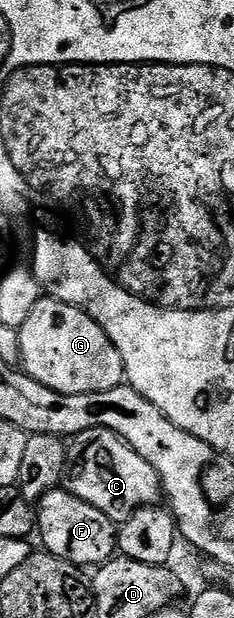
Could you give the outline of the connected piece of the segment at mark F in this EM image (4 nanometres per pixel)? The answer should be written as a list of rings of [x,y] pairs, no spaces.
[[[57,488],[42,495],[35,512],[36,530],[47,553],[81,568],[99,568],[117,553],[117,523],[66,488]]]

